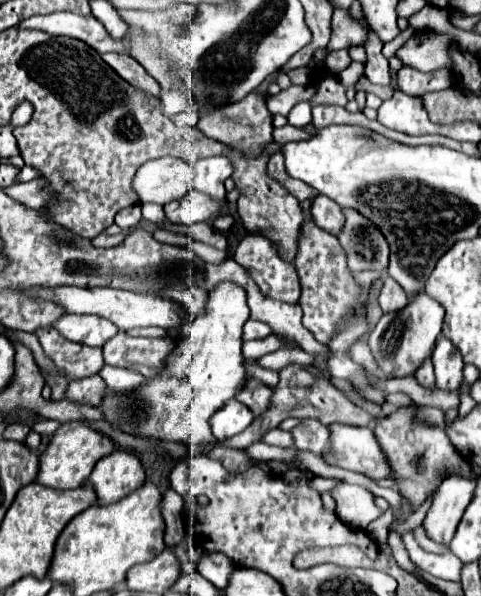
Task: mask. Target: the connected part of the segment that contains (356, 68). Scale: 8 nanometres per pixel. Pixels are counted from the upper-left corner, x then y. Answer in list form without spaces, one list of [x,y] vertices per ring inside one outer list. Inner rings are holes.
[[[352,62],[350,66],[343,70],[340,74],[341,83],[346,87],[346,96],[348,101],[355,99],[356,90],[355,83],[364,74],[364,64]]]

